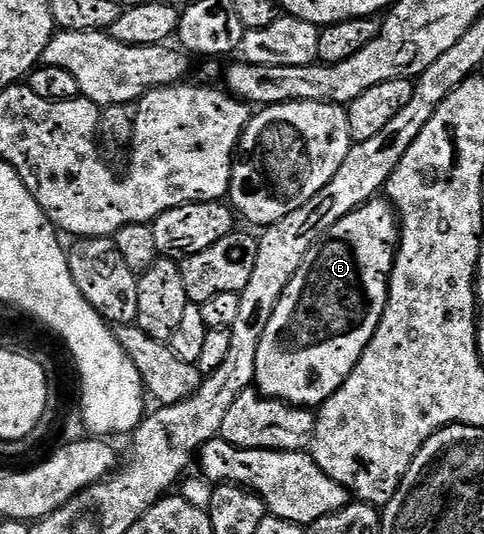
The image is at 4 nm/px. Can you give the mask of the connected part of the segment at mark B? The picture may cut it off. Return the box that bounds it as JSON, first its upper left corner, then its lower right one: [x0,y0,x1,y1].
[254,197,400,409]

